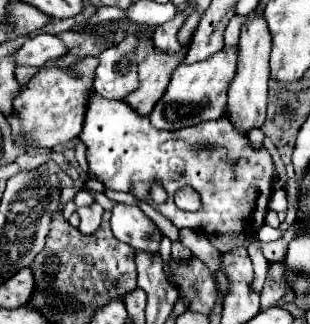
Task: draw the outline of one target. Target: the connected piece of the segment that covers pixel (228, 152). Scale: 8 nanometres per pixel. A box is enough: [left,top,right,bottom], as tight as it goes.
[79,92,277,234]

